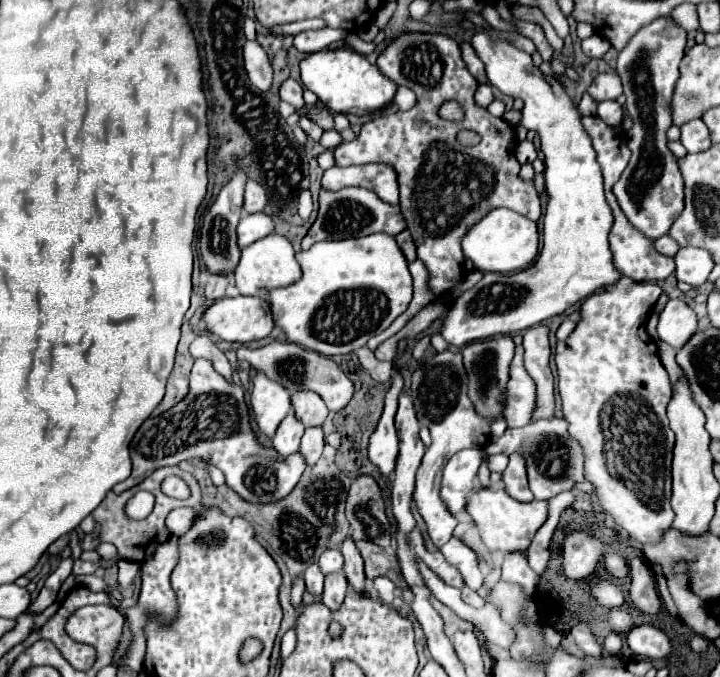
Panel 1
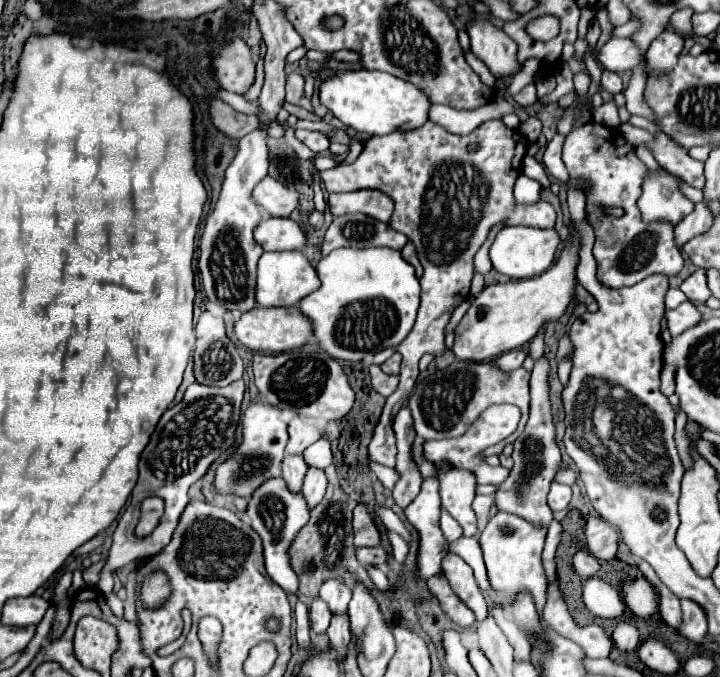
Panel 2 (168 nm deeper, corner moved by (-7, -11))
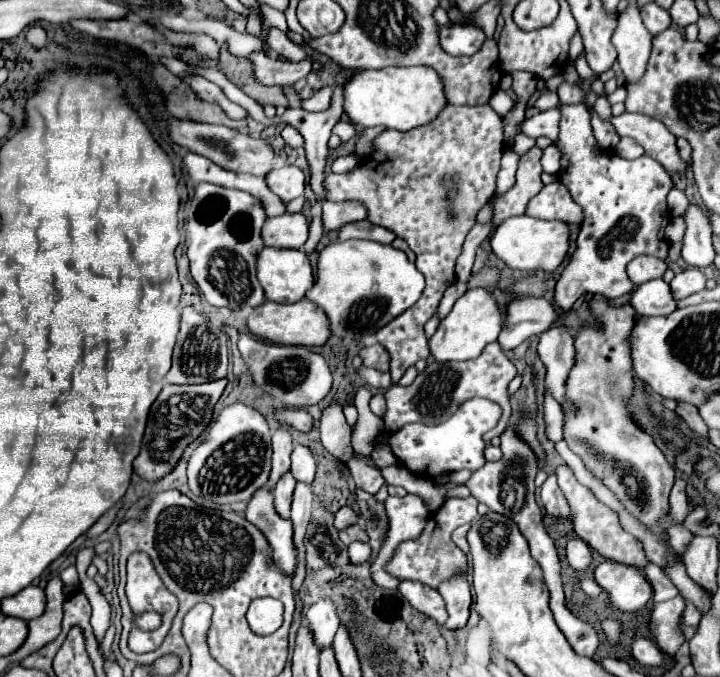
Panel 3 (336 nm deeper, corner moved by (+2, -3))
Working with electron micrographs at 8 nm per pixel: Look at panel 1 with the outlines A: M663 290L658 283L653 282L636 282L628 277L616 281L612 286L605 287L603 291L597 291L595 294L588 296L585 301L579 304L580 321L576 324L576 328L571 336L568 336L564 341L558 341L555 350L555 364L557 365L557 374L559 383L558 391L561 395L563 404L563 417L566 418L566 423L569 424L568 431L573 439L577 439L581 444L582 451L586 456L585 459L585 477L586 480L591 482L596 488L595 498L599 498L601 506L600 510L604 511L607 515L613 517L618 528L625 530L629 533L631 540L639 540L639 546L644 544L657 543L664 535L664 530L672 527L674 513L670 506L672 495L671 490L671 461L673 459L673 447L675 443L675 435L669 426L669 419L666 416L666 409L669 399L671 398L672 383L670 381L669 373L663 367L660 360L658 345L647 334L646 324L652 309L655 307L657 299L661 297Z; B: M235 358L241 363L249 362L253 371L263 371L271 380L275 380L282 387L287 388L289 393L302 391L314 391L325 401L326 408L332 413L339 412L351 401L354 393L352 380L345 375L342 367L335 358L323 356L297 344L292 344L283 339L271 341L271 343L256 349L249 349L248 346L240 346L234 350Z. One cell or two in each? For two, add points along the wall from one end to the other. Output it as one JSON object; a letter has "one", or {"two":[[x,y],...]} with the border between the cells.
{"A":"one","B":"one"}

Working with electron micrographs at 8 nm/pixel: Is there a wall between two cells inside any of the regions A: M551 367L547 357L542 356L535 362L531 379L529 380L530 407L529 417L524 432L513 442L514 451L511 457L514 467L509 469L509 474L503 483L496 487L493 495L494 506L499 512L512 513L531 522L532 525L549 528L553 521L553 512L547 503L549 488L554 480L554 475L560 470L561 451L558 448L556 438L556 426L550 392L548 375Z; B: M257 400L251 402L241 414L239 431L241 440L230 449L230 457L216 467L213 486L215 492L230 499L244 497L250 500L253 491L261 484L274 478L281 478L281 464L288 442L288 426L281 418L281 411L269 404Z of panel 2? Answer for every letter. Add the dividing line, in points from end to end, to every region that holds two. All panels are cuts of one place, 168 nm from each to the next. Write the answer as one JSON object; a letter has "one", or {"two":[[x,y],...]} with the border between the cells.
{"A":"one","B":"one"}

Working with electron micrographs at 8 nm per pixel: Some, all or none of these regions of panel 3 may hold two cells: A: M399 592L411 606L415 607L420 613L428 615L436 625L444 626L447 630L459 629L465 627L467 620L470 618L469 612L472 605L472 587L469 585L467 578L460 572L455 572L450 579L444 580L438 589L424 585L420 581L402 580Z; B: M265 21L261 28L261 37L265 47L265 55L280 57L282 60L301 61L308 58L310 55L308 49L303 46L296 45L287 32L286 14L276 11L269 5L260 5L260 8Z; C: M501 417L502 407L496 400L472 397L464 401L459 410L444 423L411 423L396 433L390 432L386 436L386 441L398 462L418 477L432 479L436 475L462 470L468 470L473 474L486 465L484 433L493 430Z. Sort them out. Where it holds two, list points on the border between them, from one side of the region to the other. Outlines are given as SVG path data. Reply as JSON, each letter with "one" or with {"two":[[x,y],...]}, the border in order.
{"A":{"two":[[438,589],[444,600],[447,614],[444,625]]},"B":{"two":[[286,32],[274,26],[269,26],[266,29],[265,41],[268,49],[273,54]]},"C":"one"}

